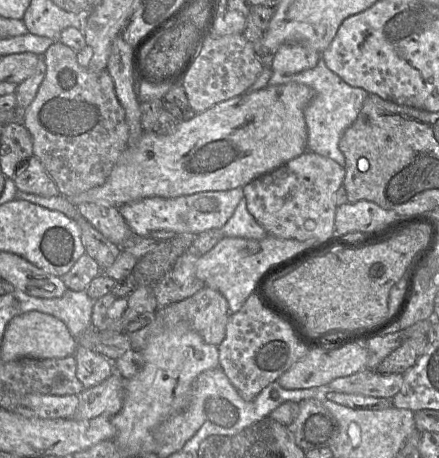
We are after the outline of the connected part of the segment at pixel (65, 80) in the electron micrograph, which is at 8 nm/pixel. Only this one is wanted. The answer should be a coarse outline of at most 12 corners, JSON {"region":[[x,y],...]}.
{"region":[[53,42],[21,113],[70,197],[107,180],[129,128],[106,69]]}

